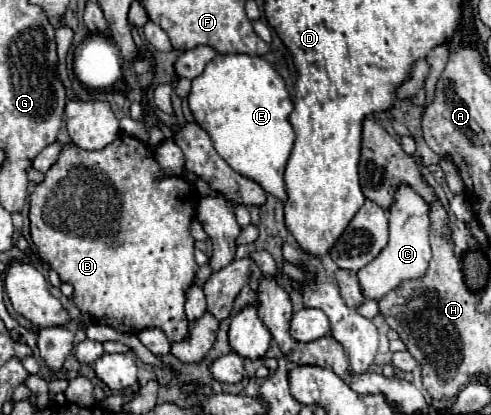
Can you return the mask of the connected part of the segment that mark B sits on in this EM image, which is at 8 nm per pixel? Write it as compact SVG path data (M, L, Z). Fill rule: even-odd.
M118 134L118 138L112 144L108 144L102 150L96 150L96 152L76 148L74 144L64 146L56 164L44 176L46 178L40 184L36 184L34 192L30 194L30 232L32 232L32 240L38 248L38 254L50 262L52 270L58 272L60 280L74 286L74 304L80 308L80 312L90 314L98 324L112 326L118 332L134 332L136 334L144 328L158 326L166 332L170 342L182 340L188 334L188 318L184 314L184 300L186 300L184 292L194 282L194 274L198 270L198 264L194 262L194 238L188 232L188 226L194 220L196 204L198 204L198 198L200 198L196 194L196 188L182 178L166 178L160 172L152 150L146 144L142 144L136 138L126 136L126 134Z

